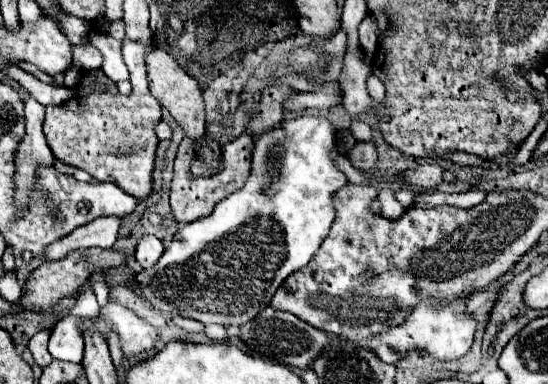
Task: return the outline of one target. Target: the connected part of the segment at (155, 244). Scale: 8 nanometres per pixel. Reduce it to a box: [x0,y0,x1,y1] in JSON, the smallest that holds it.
[135,235,165,269]

